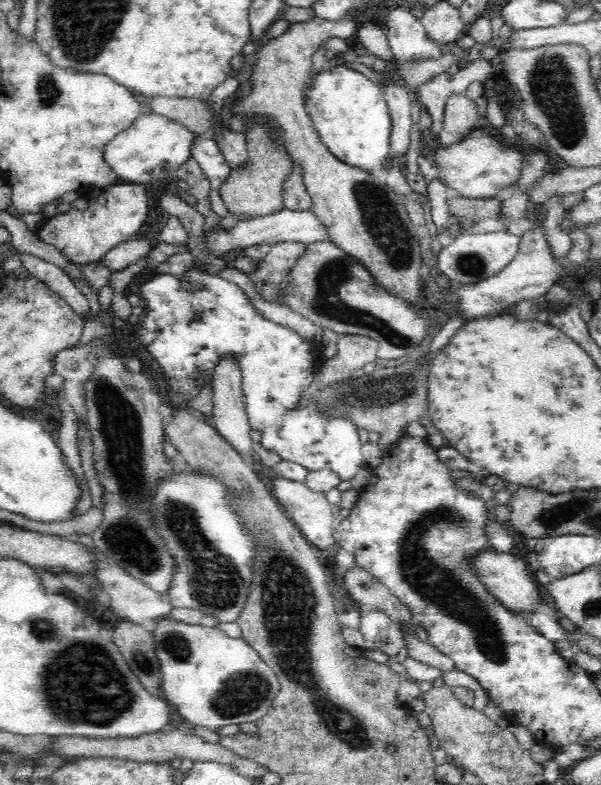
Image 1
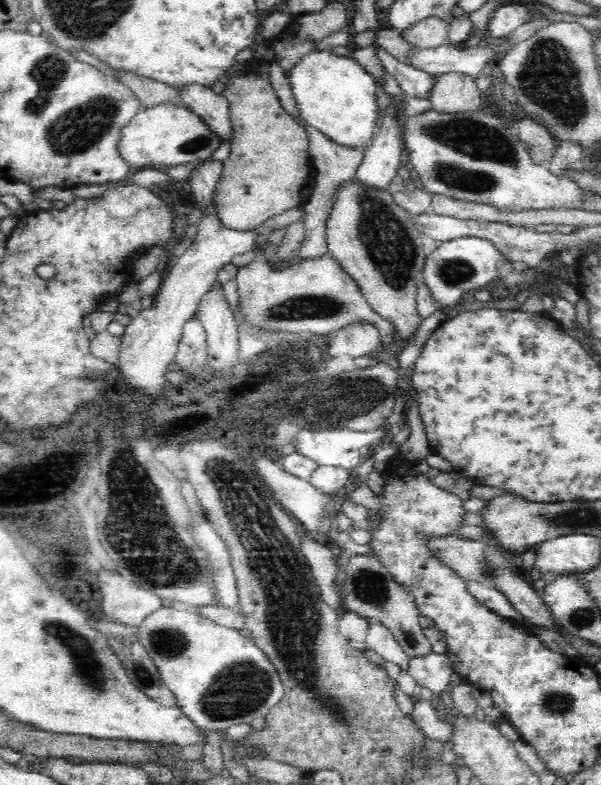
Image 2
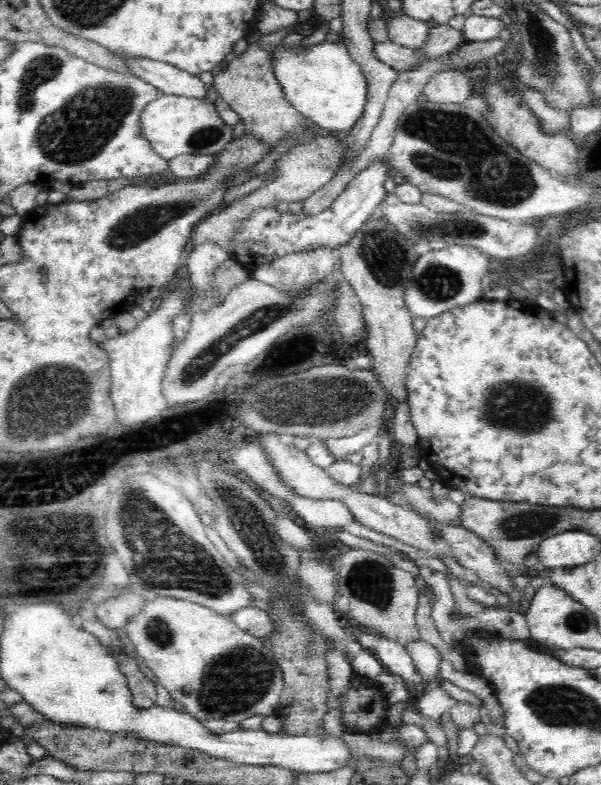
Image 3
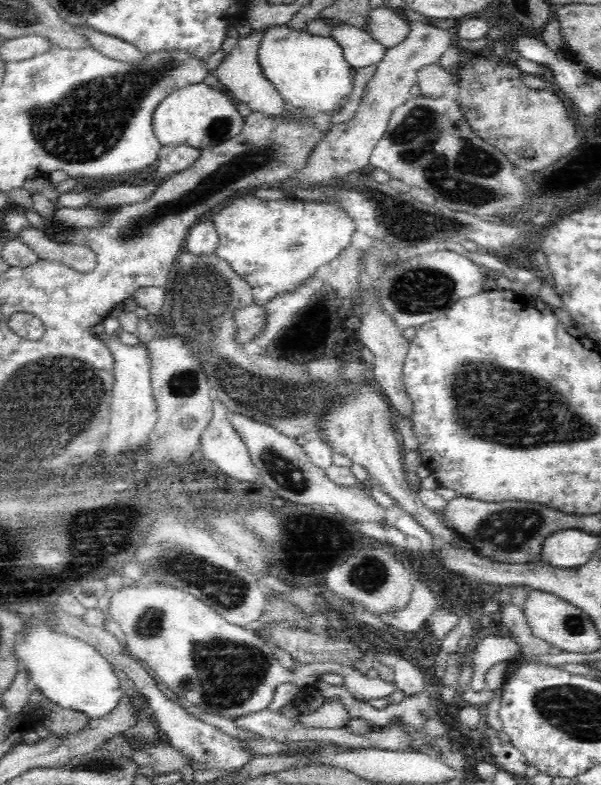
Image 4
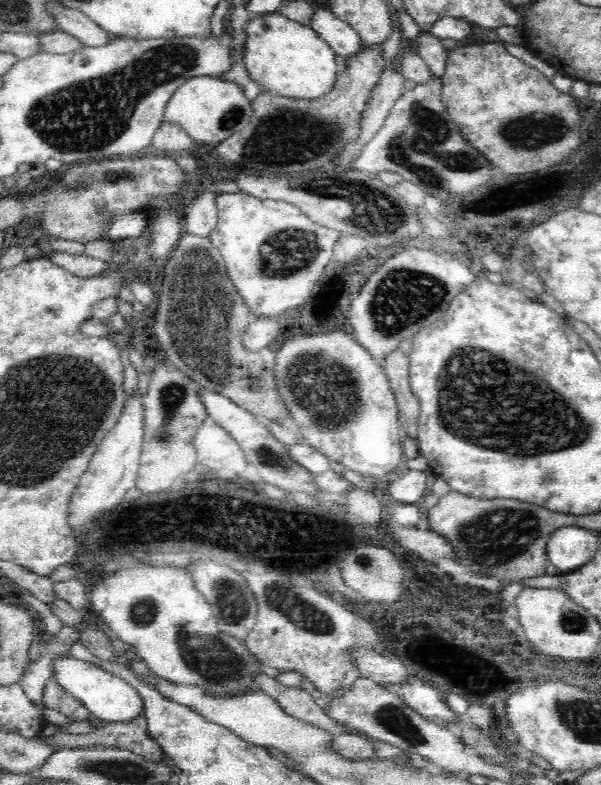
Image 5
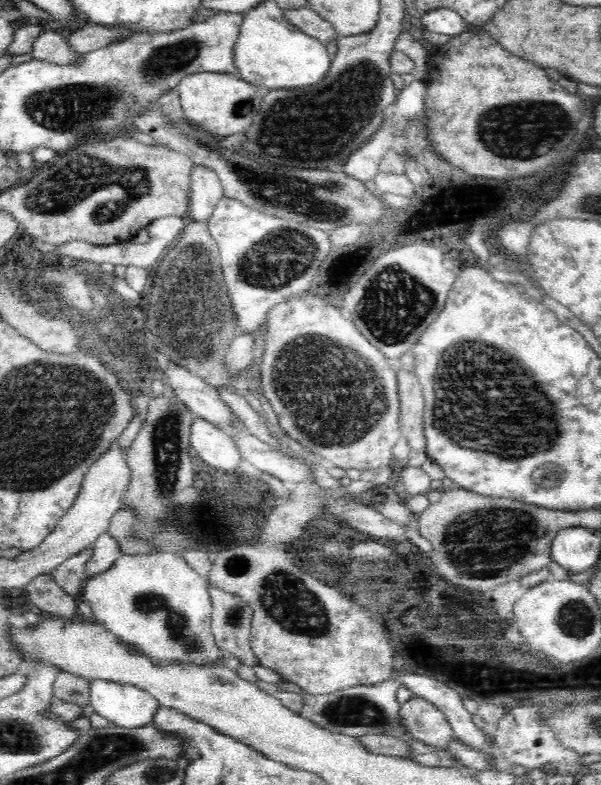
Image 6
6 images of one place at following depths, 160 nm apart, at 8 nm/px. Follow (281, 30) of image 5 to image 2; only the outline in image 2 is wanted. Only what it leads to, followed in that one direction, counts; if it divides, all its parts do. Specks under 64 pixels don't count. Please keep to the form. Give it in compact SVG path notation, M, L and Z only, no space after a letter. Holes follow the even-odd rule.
M332 50L312 52L290 70L290 87L300 116L332 142L350 149L368 149L377 134L377 83L351 57L336 56Z

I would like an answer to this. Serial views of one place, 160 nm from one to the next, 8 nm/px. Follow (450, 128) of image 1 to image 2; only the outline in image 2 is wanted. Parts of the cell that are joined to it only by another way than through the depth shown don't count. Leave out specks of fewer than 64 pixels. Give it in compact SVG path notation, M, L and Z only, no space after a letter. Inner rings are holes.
M458 72L437 77L429 97L436 112L472 112L483 102L476 81Z

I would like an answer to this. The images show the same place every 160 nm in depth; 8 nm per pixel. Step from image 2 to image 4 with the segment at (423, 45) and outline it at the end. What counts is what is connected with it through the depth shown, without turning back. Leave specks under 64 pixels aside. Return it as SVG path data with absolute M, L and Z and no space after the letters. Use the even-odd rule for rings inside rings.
M386 4L378 8L370 8L371 14L367 32L374 36L386 49L395 48L408 39L411 32L411 24L403 15L397 13L394 8Z

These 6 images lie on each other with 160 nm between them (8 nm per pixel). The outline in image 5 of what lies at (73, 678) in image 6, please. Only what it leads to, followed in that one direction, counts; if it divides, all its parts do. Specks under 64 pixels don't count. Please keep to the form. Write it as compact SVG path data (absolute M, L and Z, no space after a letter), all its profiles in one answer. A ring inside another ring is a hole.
M55 678L45 684L43 703L52 710L62 712L72 722L84 722L84 720L92 718L91 712L77 698L74 698L69 692L65 692Z

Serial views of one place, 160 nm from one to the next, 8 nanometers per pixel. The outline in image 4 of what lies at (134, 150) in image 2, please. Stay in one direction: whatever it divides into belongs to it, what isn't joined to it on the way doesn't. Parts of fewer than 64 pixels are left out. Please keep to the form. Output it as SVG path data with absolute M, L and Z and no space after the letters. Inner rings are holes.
M197 83L180 88L158 103L153 114L153 131L164 146L186 144L204 150L216 147L242 132L245 118L238 111L239 104L226 91Z

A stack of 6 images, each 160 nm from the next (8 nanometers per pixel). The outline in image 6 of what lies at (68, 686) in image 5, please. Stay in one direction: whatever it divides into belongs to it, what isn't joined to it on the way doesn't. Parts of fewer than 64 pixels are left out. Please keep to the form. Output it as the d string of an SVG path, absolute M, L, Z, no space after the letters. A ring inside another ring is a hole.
M110 680L90 681L91 705L111 724L136 728L151 724L159 702L138 687Z

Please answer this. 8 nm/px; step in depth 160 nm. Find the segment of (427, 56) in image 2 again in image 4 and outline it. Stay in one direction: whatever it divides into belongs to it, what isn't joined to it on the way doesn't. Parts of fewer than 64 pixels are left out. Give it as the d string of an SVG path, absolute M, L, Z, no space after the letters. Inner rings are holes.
M330 22L331 38L343 49L346 61L354 69L366 68L380 63L388 53L372 34L342 22Z

